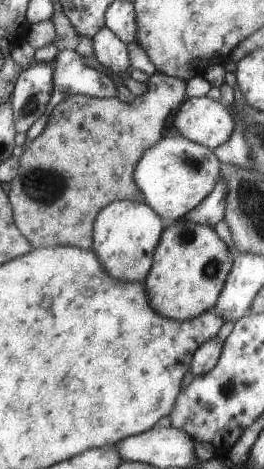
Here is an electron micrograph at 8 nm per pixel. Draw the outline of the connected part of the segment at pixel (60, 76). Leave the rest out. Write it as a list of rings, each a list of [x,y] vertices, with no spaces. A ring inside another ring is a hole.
[[[63,50],[59,53],[59,55],[55,58],[54,63],[52,63],[53,67],[53,94],[50,97],[50,100],[46,106],[46,111],[44,114],[35,121],[27,131],[27,138],[23,145],[23,152],[30,143],[30,141],[34,141],[42,131],[44,131],[44,127],[46,127],[46,123],[48,123],[48,119],[52,114],[52,111],[62,102],[65,101],[66,98],[72,97],[73,94],[87,96],[90,98],[108,98],[117,95],[117,90],[115,87],[114,80],[112,80],[108,75],[102,73],[102,71],[96,71],[94,67],[90,67],[90,65],[86,65],[84,61],[82,61],[82,55],[78,55],[75,50]]]

